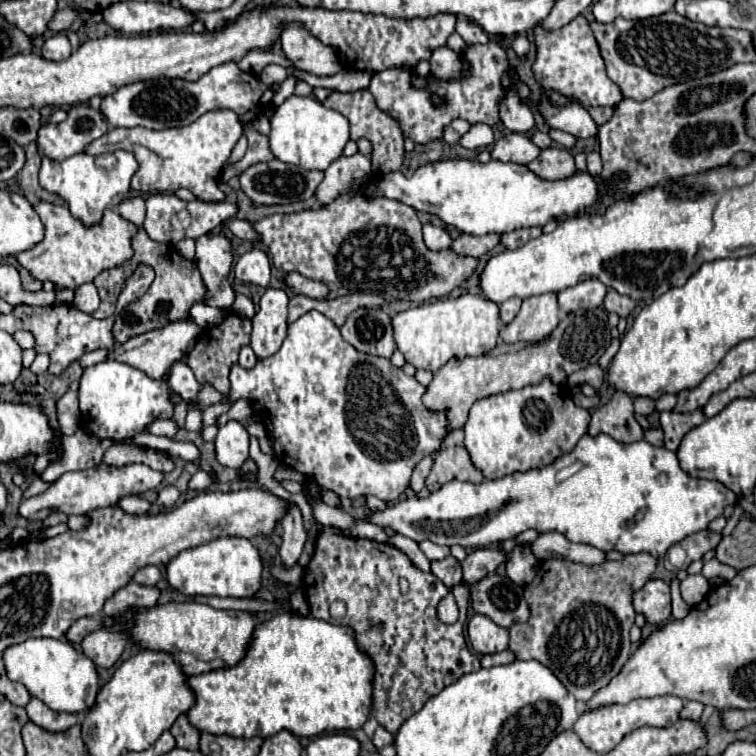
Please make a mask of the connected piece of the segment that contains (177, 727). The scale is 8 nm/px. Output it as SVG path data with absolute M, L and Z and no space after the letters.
M181 714L177 718L177 722L171 726L171 734L177 740L179 748L187 748L187 750L199 750L199 730L189 722L187 714Z

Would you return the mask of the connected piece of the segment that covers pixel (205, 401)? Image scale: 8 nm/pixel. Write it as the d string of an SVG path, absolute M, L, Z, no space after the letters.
M203 384L203 390L199 392L199 404L201 404L201 408L205 408L209 404L215 404L215 402L223 402L223 396L215 388Z

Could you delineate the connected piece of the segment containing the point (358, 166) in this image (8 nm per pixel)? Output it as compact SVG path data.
M363 154L341 156L327 170L325 178L317 188L317 200L321 206L331 204L335 198L349 194L355 178L365 178L371 172L371 160Z

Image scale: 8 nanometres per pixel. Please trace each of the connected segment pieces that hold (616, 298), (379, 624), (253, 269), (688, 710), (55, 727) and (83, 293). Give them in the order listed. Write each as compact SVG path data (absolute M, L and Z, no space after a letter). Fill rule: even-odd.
M609 290L605 300L603 300L603 308L607 312L617 312L619 316L629 316L635 309L636 303L634 300L625 296L625 294L619 294L615 290Z
M325 528L317 538L313 558L311 558L309 566L305 568L303 590L307 592L305 596L309 600L313 618L333 622L333 618L329 614L329 606L335 600L345 602L347 614L335 622L351 626L357 634L359 648L373 658L377 672L375 672L371 716L377 718L379 724L385 726L391 734L395 734L395 730L399 730L399 726L409 716L419 712L431 696L437 696L445 686L457 682L463 674L477 672L481 668L479 658L469 652L469 648L465 644L465 636L463 636L463 626L467 622L469 588L467 586L447 588L431 572L417 570L411 564L411 560L401 550L397 550L395 546L379 544L379 542L363 540L363 538L345 538L339 534L337 528ZM401 578L409 580L409 592L407 594L401 594L401 590L399 590ZM449 592L455 596L455 600L459 604L459 620L455 624L443 624L437 620L437 614L435 614L439 600L445 598Z
M253 248L237 260L233 272L235 272L235 278L239 278L241 282L267 288L269 276L271 276L271 264L263 250Z
M687 702L681 710L681 718L689 718L689 720L699 720L703 712L703 704L701 702Z
M31 698L29 704L25 706L25 712L29 716L31 722L35 722L37 726L49 730L49 732L63 732L67 728L71 728L79 716L77 714L67 714L67 712L53 712L51 708L47 708L41 700Z
M87 282L87 284L81 284L77 290L75 290L75 300L73 300L73 306L91 314L99 308L99 294L97 294L97 288L93 282Z

